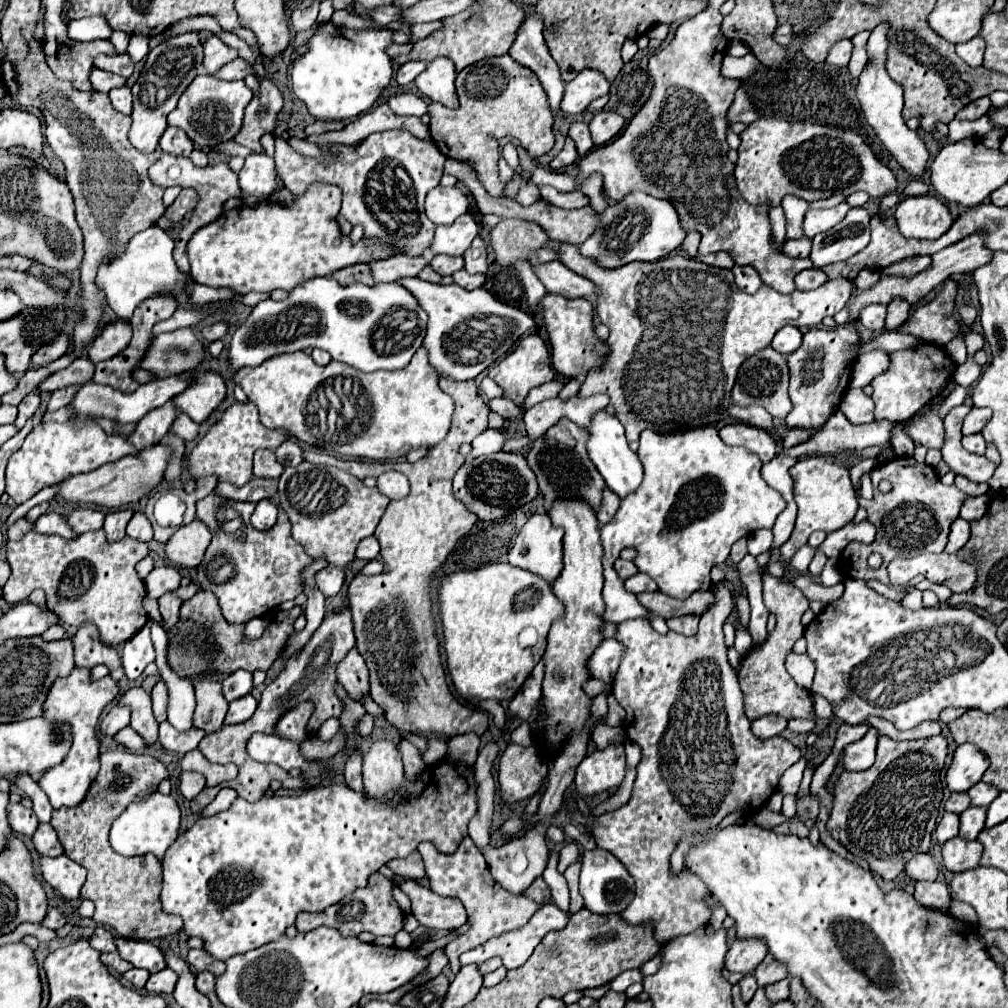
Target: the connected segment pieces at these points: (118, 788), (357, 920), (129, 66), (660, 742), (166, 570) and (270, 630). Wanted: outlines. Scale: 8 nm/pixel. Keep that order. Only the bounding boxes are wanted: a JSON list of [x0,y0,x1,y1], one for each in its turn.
[[51,750,181,940],[297,872,403,936],[95,52,135,78],[593,580,801,944],[143,566,182,598],[167,590,299,678]]

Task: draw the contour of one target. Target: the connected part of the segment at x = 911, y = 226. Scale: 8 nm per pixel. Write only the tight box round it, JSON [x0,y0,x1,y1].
[895,196,955,240]

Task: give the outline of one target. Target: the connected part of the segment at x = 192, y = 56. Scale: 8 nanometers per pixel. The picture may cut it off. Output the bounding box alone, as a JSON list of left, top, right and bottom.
[131,32,203,152]

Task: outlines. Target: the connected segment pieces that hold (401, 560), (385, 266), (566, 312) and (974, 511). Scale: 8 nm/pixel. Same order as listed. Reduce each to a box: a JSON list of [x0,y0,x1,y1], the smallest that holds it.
[[303,380,489,738],[369,252,431,282],[543,294,611,380],[961,494,989,520]]

